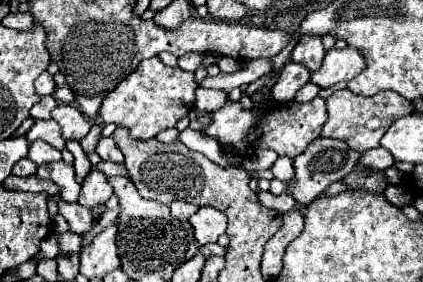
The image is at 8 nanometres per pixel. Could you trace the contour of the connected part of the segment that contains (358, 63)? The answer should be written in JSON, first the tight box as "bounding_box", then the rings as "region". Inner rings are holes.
{"bounding_box":[311,46,365,88],"region":[[[345,46],[343,50],[333,48],[325,54],[323,66],[317,72],[313,72],[311,82],[321,88],[329,88],[337,82],[349,82],[361,70],[365,70],[365,58],[357,48],[353,46]]]}

